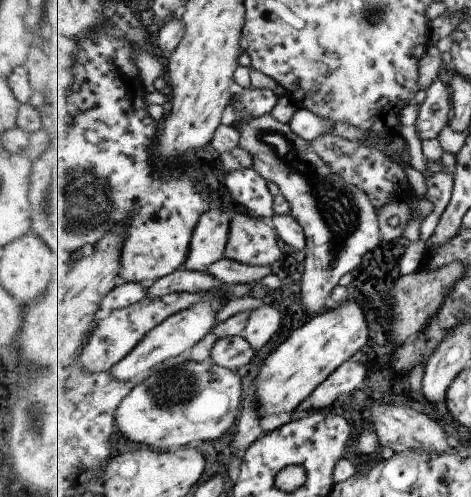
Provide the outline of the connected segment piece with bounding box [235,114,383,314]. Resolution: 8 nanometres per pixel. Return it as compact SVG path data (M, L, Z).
M265 114L265 116L257 116L257 118L251 118L251 120L245 120L245 122L241 122L239 126L235 126L239 132L241 132L241 140L239 140L239 146L241 148L245 148L251 156L253 156L253 167L265 180L273 181L279 185L281 190L281 194L287 198L289 204L291 205L292 215L303 225L305 228L305 234L307 234L307 240L309 240L309 246L307 246L307 260L305 260L305 266L307 266L307 270L305 269L305 278L303 278L303 306L309 312L329 312L328 309L325 311L325 300L327 300L327 296L331 294L335 290L335 286L337 286L337 282L347 274L347 272L351 272L353 268L357 268L357 266L361 266L361 262L363 262L363 258L365 258L365 254L369 254L369 252L373 252L375 248L379 247L379 243L381 242L382 232L380 229L380 222L378 219L377 208L373 202L371 202L371 198L361 190L361 188L357 188L357 186L353 186L353 184L349 184L349 182L345 182L345 178L343 176L339 176L339 174L335 174L333 172L333 168L331 168L330 164L327 164L326 160L323 160L322 156L319 156L315 150L313 150L313 146L311 146L310 142L307 140L303 140L303 137L297 136L294 130L291 130L291 125L289 123L279 122L277 118L275 118L272 114Z

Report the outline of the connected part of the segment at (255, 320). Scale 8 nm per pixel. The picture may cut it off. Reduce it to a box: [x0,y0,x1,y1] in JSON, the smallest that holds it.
[243,304,282,351]

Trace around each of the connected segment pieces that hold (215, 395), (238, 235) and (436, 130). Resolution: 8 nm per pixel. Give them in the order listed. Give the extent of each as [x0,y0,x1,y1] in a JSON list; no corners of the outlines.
[[115,348,242,451],[225,210,283,266],[415,79,452,140]]

